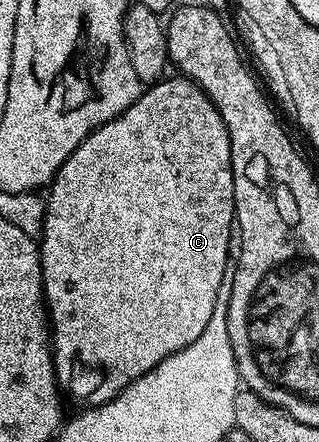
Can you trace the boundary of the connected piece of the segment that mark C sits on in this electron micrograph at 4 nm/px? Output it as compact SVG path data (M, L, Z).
M167 76L148 85L138 100L125 108L125 112L118 114L112 122L96 128L71 153L69 160L61 164L55 179L49 183L46 191L48 194L45 194L47 215L38 244L43 269L43 297L49 315L55 360L55 380L83 408L94 408L111 402L130 382L145 376L145 372L161 364L161 360L197 340L197 336L201 336L205 330L205 324L209 324L213 304L217 304L217 288L221 288L221 276L225 276L229 269L229 259L233 254L233 227L236 225L235 181L231 167L229 132L225 128L225 120L221 120L221 112L217 112L213 100L209 100L203 89L192 78L174 77Z

